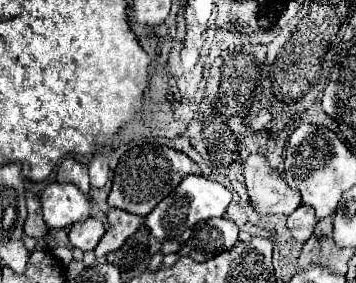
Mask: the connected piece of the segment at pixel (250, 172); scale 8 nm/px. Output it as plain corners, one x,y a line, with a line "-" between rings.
248,155
244,163
250,203
262,215
290,215
300,207
300,193
288,187
282,175
274,173
262,155

